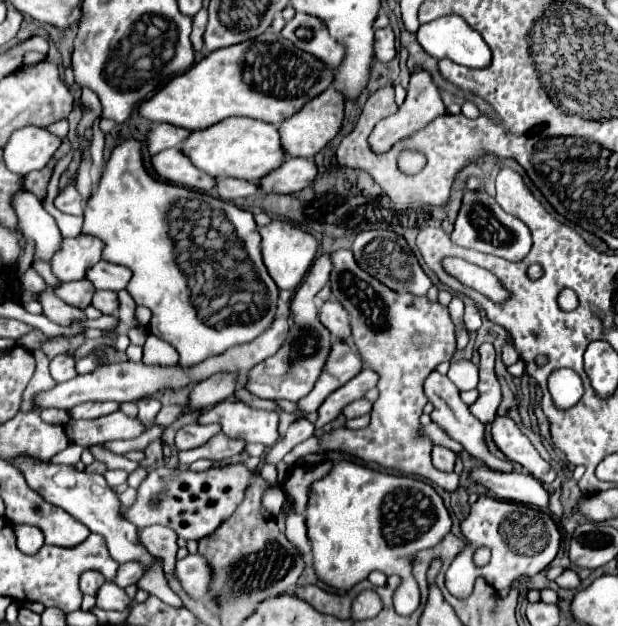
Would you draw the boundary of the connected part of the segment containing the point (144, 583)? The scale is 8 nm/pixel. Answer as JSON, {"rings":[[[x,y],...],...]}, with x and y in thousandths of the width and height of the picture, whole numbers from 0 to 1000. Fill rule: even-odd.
{"rings":[[[254,893],[220,931],[225,941],[236,942],[241,949],[251,950],[264,962],[283,970],[298,970],[291,954],[273,938],[264,912],[264,895]]]}

